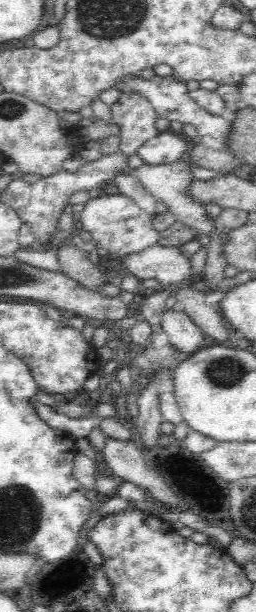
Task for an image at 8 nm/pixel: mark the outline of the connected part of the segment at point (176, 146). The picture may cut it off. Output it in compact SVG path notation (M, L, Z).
M168 130L146 141L136 154L144 165L161 165L179 161L188 147L186 136Z

